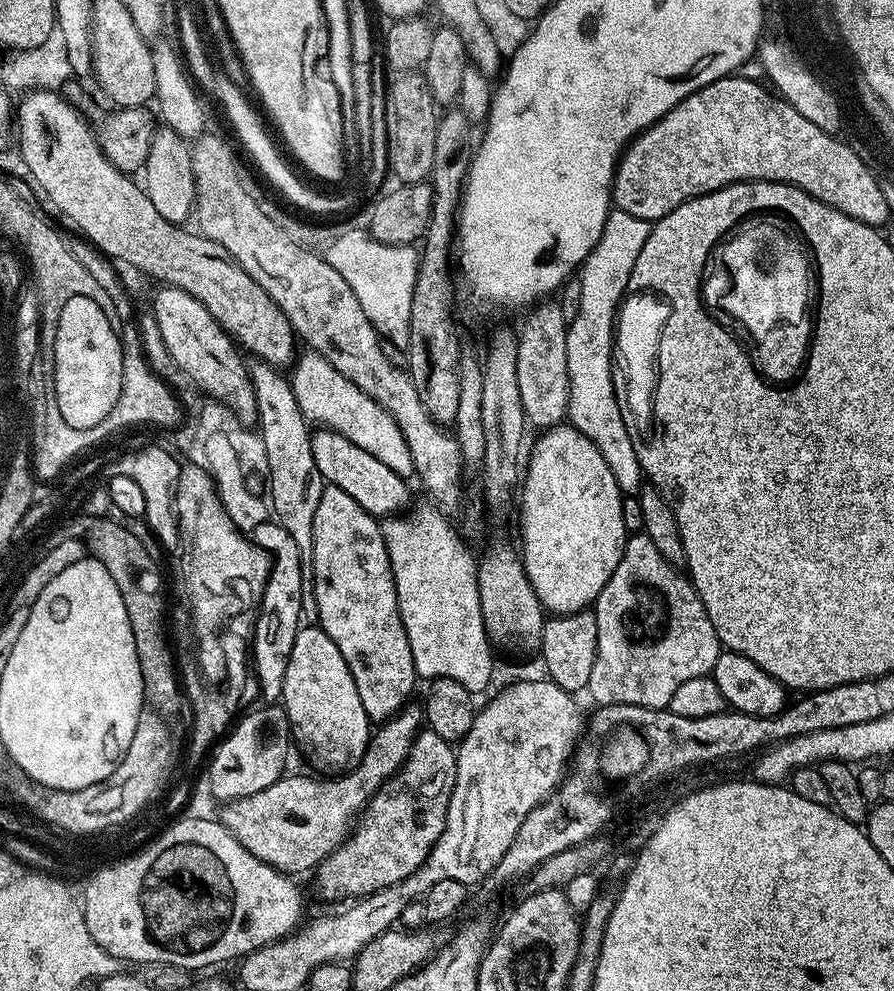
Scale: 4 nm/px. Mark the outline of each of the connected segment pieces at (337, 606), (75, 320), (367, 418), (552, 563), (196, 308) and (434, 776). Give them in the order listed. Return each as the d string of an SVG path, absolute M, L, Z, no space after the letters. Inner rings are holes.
M333 484L325 486L322 490L322 499L318 501L317 512L314 514L314 598L318 598L318 624L324 629L324 633L332 639L334 646L342 650L342 658L346 658L346 666L350 666L350 674L354 678L354 686L358 686L358 699L362 701L362 710L366 710L369 721L383 722L395 716L401 708L409 703L412 691L418 685L418 677L414 670L414 654L410 654L410 642L406 638L406 630L402 626L402 618L398 610L398 598L396 597L396 583L392 577L392 567L390 566L390 554L386 550L386 542L382 538L380 529L381 521L368 512L361 512L358 502L346 494L346 490L338 490L338 486Z
M74 296L66 302L58 319L54 362L56 368L53 370L53 384L57 388L58 410L62 418L72 428L98 425L110 414L122 390L120 335L99 299L93 296Z
M314 351L301 353L290 374L292 389L298 406L307 417L309 423L319 427L334 429L335 432L350 438L356 446L366 450L368 454L385 463L396 474L404 479L411 479L415 475L413 458L410 448L406 446L405 436L394 418L382 405L370 399L364 391L340 374L330 362Z
M571 423L557 424L554 428L541 431L537 436L540 437L537 438L536 445L532 448L532 457L529 458L528 462L526 460L526 471L522 476L524 493L521 494L520 492L518 496L518 506L520 502L520 536L524 539L521 544L518 544L518 548L522 553L525 572L529 576L530 585L533 586L534 593L537 594L541 606L545 610L552 614L583 612L589 606L595 605L598 594L602 594L606 582L610 582L610 574L614 574L618 562L624 557L626 539L624 523L622 522L624 496L620 491L618 482L614 482L614 474L610 474L610 466L606 466L606 458L602 458L602 454L598 454L598 446L594 446L594 442L590 442L590 438L586 438L586 434L582 434L577 428L573 428Z
M169 286L157 287L152 300L150 315L158 322L162 338L170 350L170 358L190 374L201 392L221 400L226 407L244 424L256 424L256 398L252 389L252 379L248 377L246 364L240 361L241 353L231 336L220 327L220 323L186 290ZM237 352L237 353L236 353ZM240 355L240 356L239 356ZM212 395L212 396L211 396Z
M429 730L417 732L406 762L397 770L395 776L391 776L372 795L372 800L360 813L348 837L320 863L319 868L315 869L316 888L320 891L321 898L348 902L410 878L410 874L414 874L426 862L430 850L436 845L446 826L446 814L455 781L456 748L434 732Z

